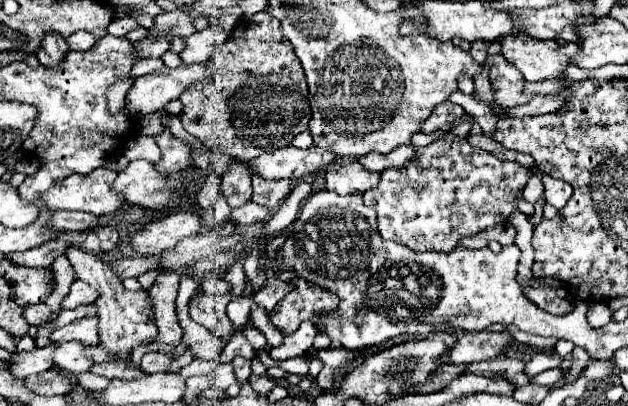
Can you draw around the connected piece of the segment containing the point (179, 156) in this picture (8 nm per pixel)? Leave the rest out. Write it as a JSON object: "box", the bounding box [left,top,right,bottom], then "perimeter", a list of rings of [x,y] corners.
{"box":[155,130,193,174],"perimeter":[[[163,130],[163,134],[159,134],[155,140],[161,148],[161,160],[155,166],[163,174],[175,174],[193,164],[189,146],[185,146],[181,140],[171,136],[167,130]]]}

